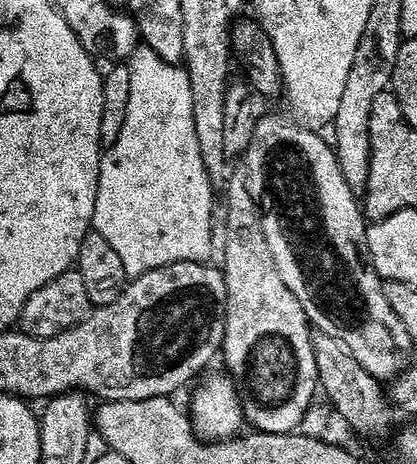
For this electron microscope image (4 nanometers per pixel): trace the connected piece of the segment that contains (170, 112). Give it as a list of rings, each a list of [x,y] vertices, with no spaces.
[[[146,46],[136,48],[129,61],[129,110],[125,118],[125,126],[121,130],[121,138],[117,138],[115,145],[102,153],[99,161],[99,189],[93,225],[94,231],[99,232],[101,238],[105,238],[109,246],[113,246],[113,250],[117,250],[121,263],[125,265],[127,277],[144,276],[147,272],[170,264],[201,264],[212,259],[210,257],[211,215],[215,212],[215,192],[211,189],[211,180],[213,178],[207,171],[207,163],[201,146],[197,146],[197,128],[193,126],[193,90],[189,86],[189,74],[186,67],[170,64],[157,58],[157,54],[153,54],[153,50],[149,50]]]

